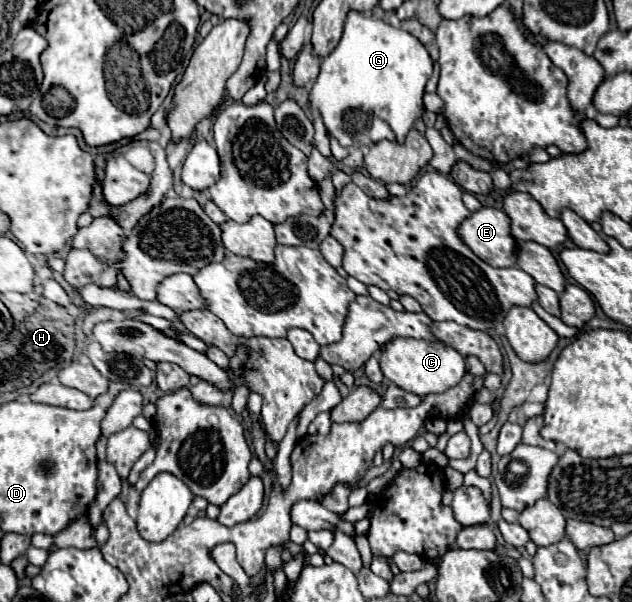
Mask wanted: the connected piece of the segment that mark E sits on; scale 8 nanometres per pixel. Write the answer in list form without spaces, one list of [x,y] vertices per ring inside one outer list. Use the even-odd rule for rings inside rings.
[[[479,208],[459,224],[457,234],[483,262],[493,268],[505,268],[517,264],[517,244],[509,224],[503,210]]]

